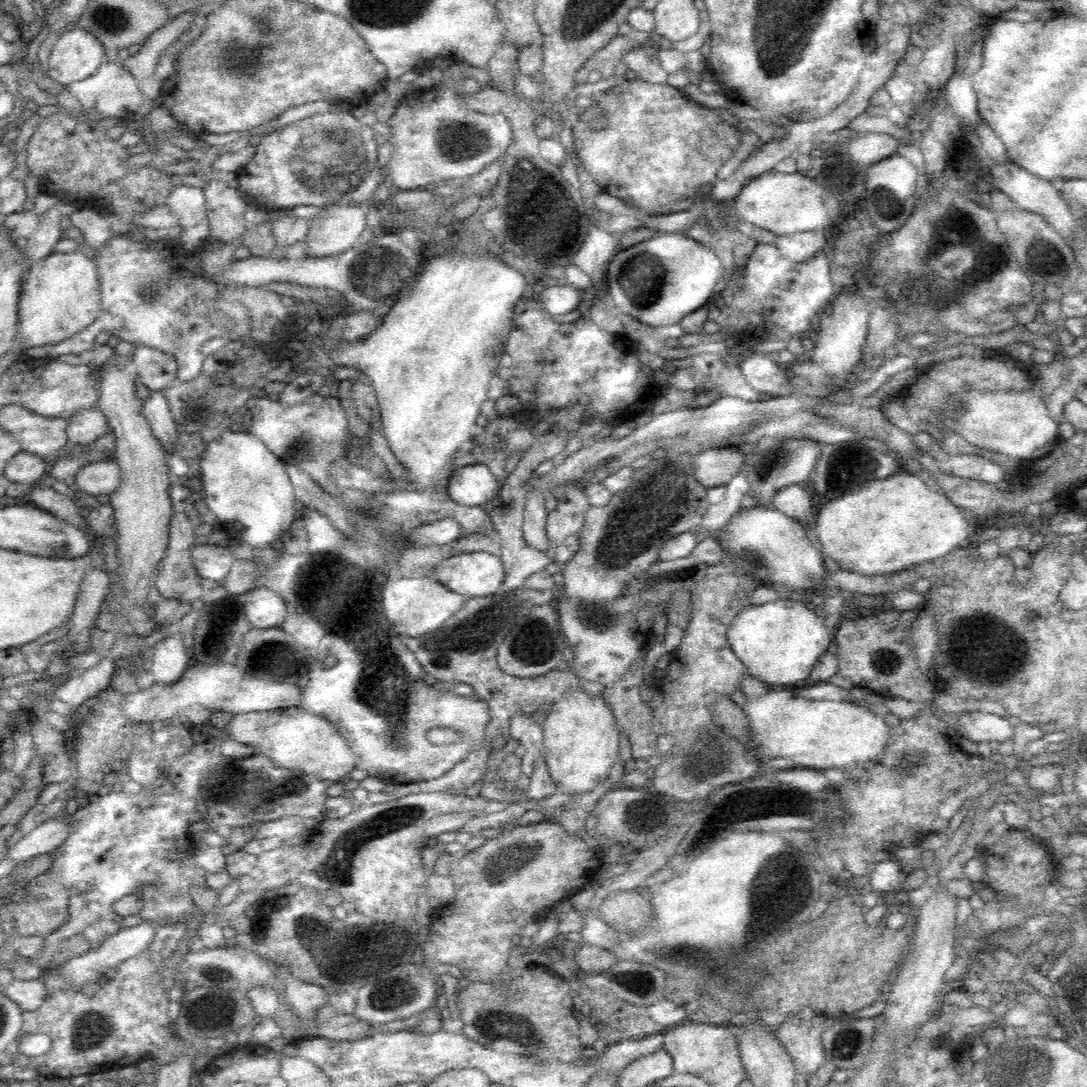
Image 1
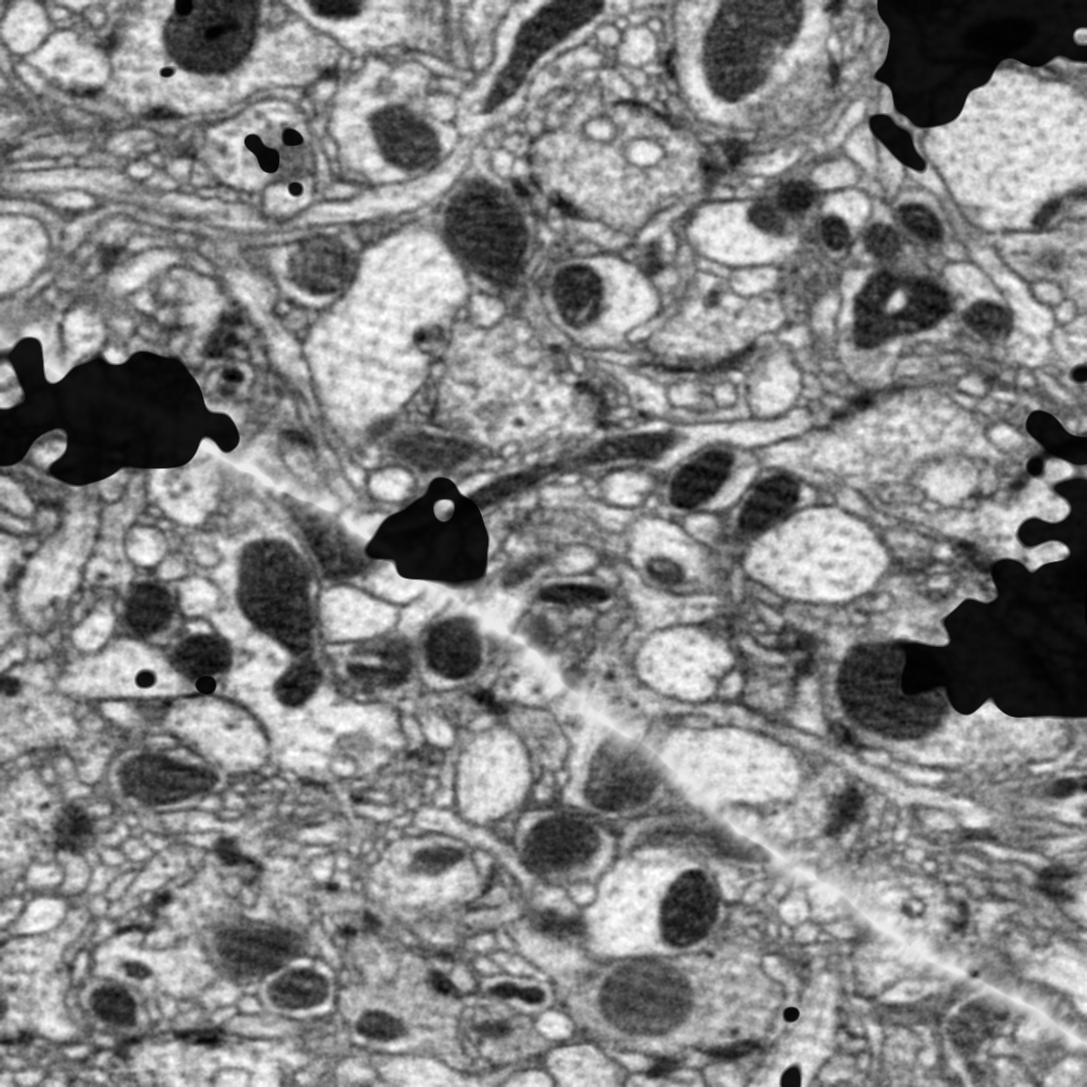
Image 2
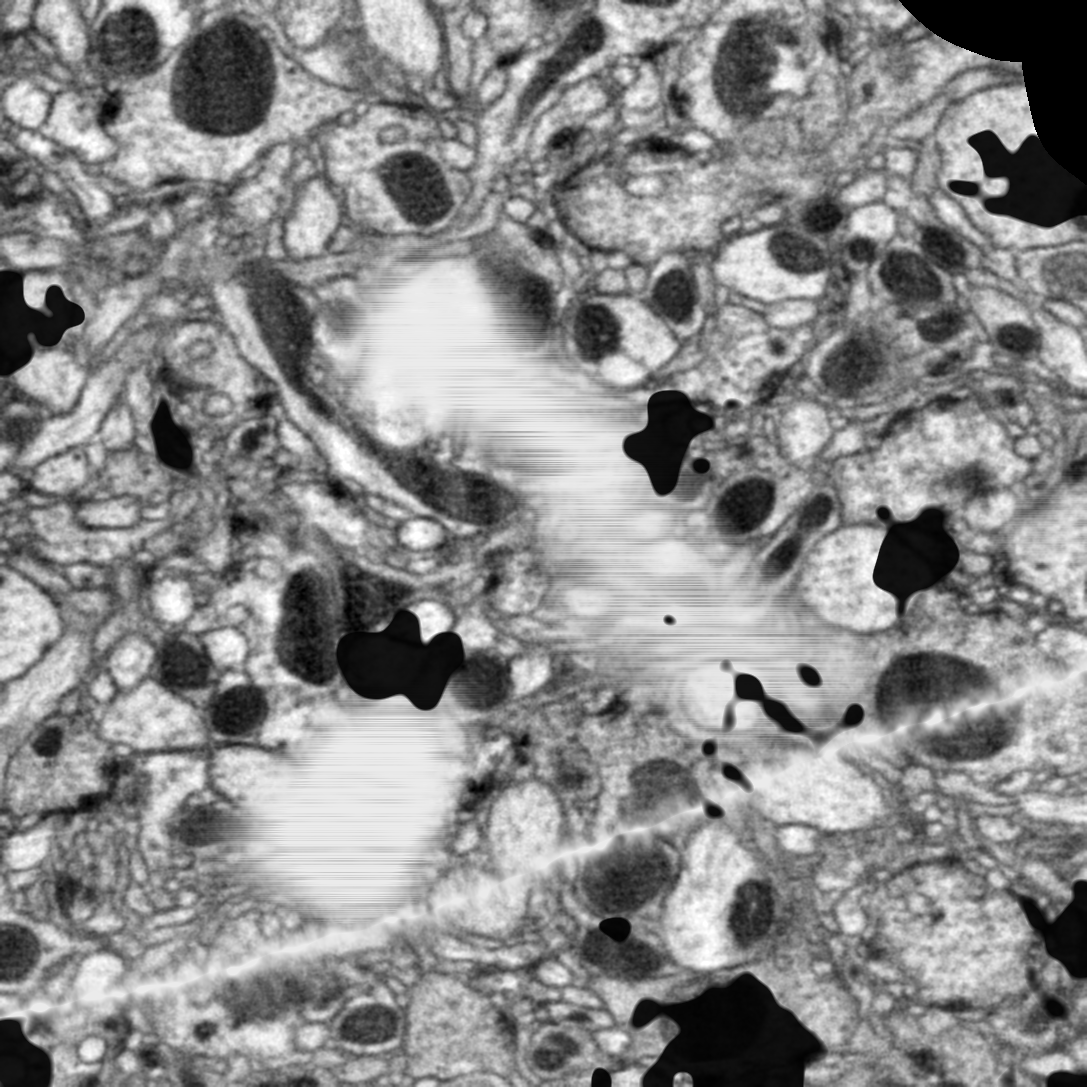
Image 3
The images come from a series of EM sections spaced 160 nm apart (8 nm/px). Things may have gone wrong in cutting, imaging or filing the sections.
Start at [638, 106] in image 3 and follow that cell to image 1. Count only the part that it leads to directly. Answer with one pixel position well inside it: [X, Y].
[676, 18]

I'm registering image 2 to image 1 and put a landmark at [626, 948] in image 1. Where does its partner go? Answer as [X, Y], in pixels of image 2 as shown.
[523, 966]

